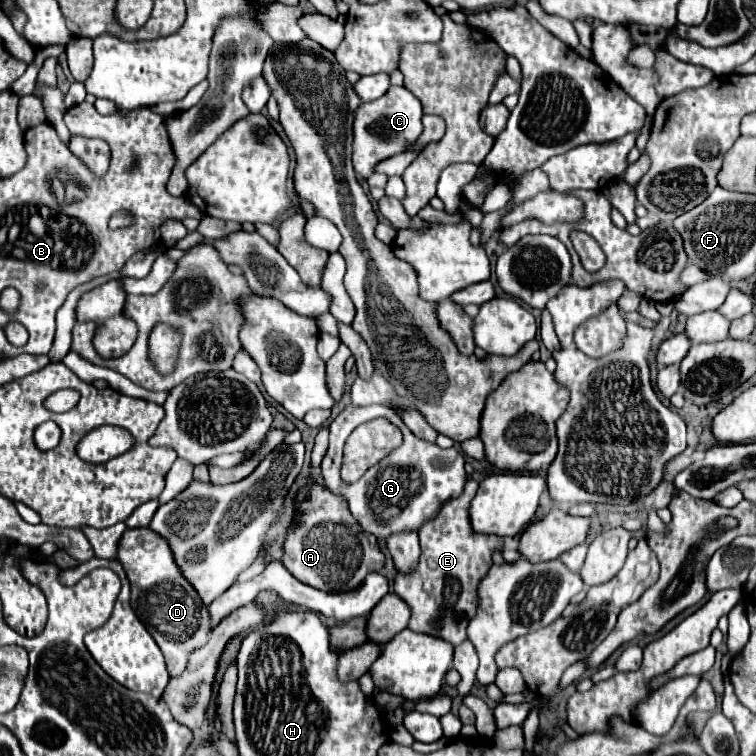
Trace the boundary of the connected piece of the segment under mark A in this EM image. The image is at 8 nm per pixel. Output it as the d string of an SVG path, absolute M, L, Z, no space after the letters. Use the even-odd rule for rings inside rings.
M310 481L304 485L298 493L298 511L304 513L300 517L300 527L292 533L286 535L286 545L284 545L284 567L302 583L316 587L320 591L328 593L344 593L362 583L368 573L378 573L382 571L386 557L378 547L378 539L366 531L358 531L358 521L352 517L348 503L340 499L338 495L330 493L324 485L318 485Z

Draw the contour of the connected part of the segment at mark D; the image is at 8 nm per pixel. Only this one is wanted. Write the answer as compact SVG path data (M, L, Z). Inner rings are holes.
M150 527L124 531L118 545L118 561L132 585L132 609L162 649L170 675L180 675L186 669L188 653L206 643L210 633L208 607L206 613L202 613L202 599L198 599L198 593L192 583L184 579L182 571L178 571L170 545L162 535L150 531Z

